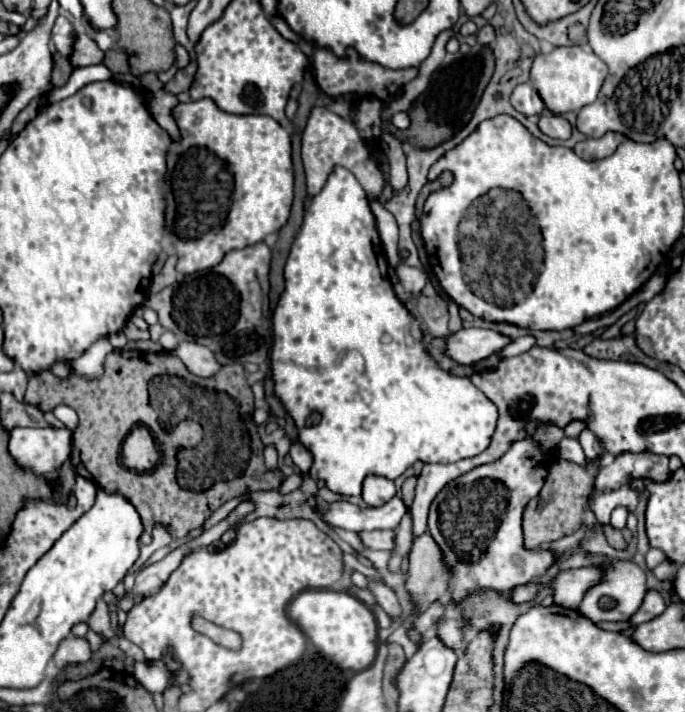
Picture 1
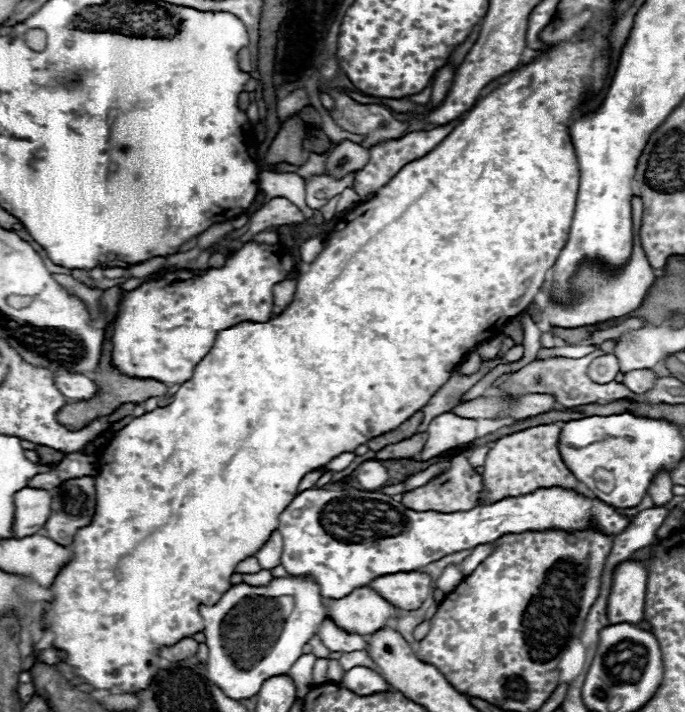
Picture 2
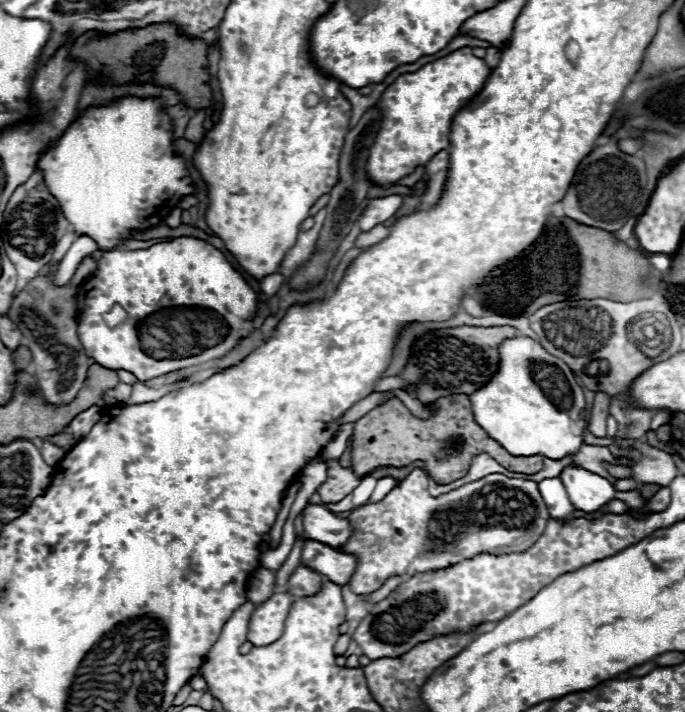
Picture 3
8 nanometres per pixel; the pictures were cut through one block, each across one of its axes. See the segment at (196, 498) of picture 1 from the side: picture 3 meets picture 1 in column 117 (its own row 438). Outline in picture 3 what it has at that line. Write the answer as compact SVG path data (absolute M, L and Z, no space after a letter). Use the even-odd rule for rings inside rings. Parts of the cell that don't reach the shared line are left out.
M464 394L444 396L430 404L432 414L426 420L416 418L400 400L390 400L388 404L372 410L360 422L354 424L352 442L352 470L356 476L366 476L380 466L396 466L402 468L412 464L414 460L438 460L452 458L456 462L456 472L466 472L470 458L474 454L486 452L494 460L498 460L504 468L522 474L536 474L542 470L542 456L512 456L502 448L496 440L492 440L474 420L470 400Z

